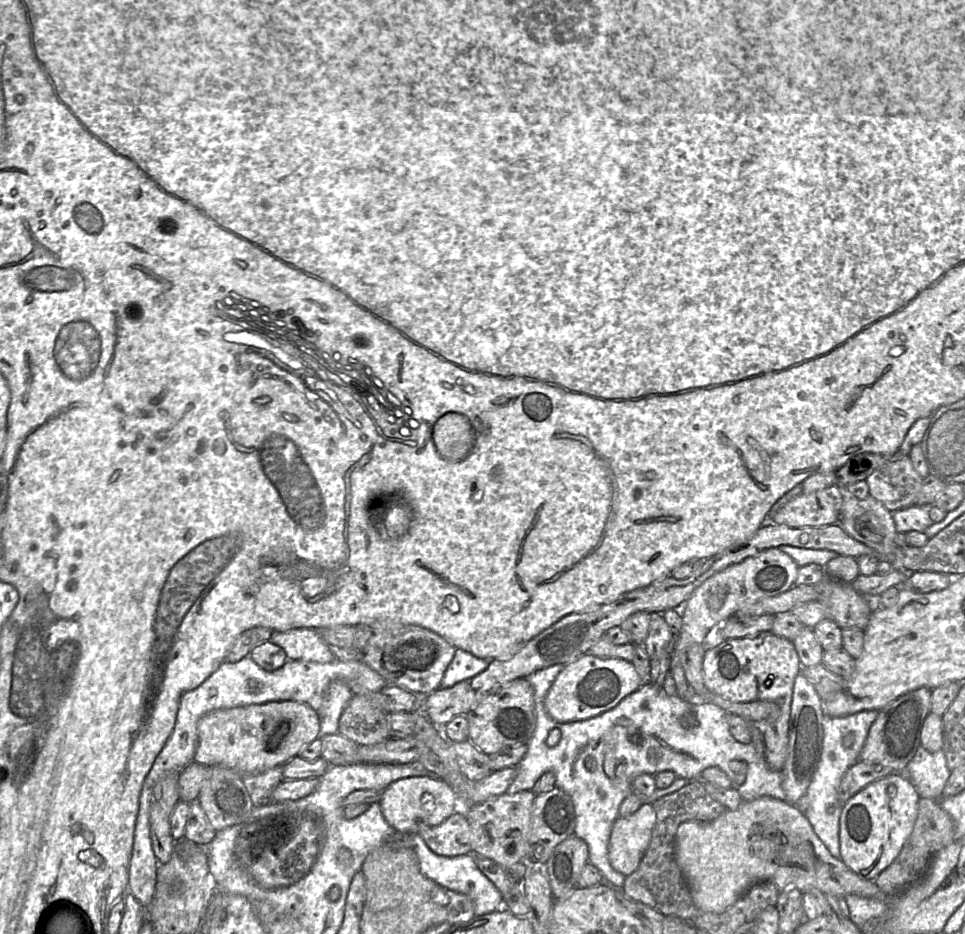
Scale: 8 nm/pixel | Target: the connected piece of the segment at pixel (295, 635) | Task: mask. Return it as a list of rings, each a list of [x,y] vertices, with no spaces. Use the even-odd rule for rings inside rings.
[[[312,628],[273,631],[269,641],[282,648],[288,660],[329,663],[335,659],[320,633]]]

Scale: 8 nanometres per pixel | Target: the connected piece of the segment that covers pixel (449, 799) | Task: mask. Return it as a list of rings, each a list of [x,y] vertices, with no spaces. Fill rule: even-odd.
[[[413,776],[396,780],[381,794],[379,805],[387,823],[403,833],[418,833],[420,826],[437,826],[450,817],[456,806],[453,789],[437,777]]]

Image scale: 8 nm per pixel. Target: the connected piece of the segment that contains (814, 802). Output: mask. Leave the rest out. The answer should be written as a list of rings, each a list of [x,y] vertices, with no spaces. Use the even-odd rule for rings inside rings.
[[[864,710],[844,717],[834,718],[827,715],[824,716],[823,750],[817,770],[805,794],[810,801],[810,806],[805,813],[805,817],[809,820],[815,833],[830,854],[837,859],[841,857],[839,824],[841,812],[844,807],[839,799],[839,787],[846,771],[859,760],[869,729],[876,720],[878,713],[879,711],[876,710]],[[849,733],[854,735],[855,740],[851,747],[845,747],[843,739]]]

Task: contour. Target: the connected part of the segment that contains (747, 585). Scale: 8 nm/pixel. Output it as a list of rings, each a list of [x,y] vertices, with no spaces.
[[[770,548],[756,556],[731,565],[713,575],[699,586],[681,609],[683,625],[676,638],[674,651],[679,665],[685,664],[686,652],[695,644],[703,644],[708,633],[714,633],[724,621],[732,618],[739,610],[759,600],[775,597],[795,586],[799,566],[779,548]]]

